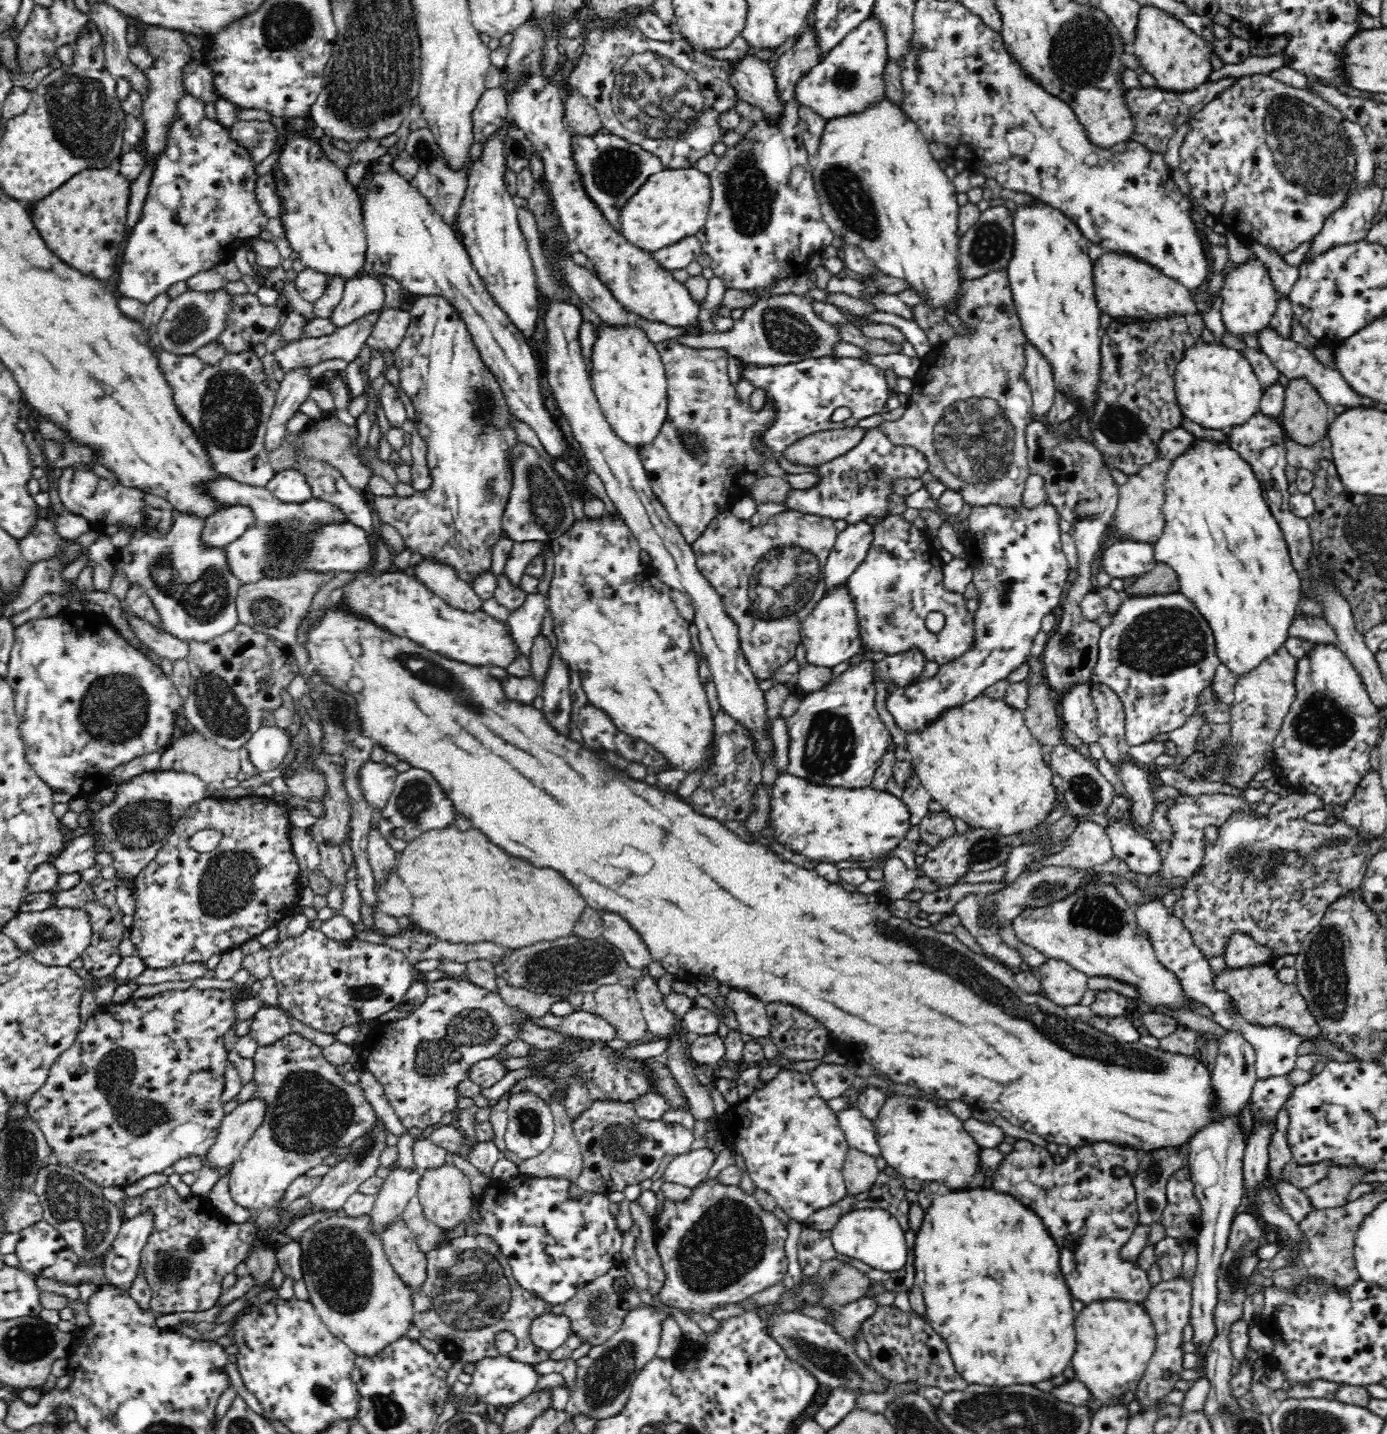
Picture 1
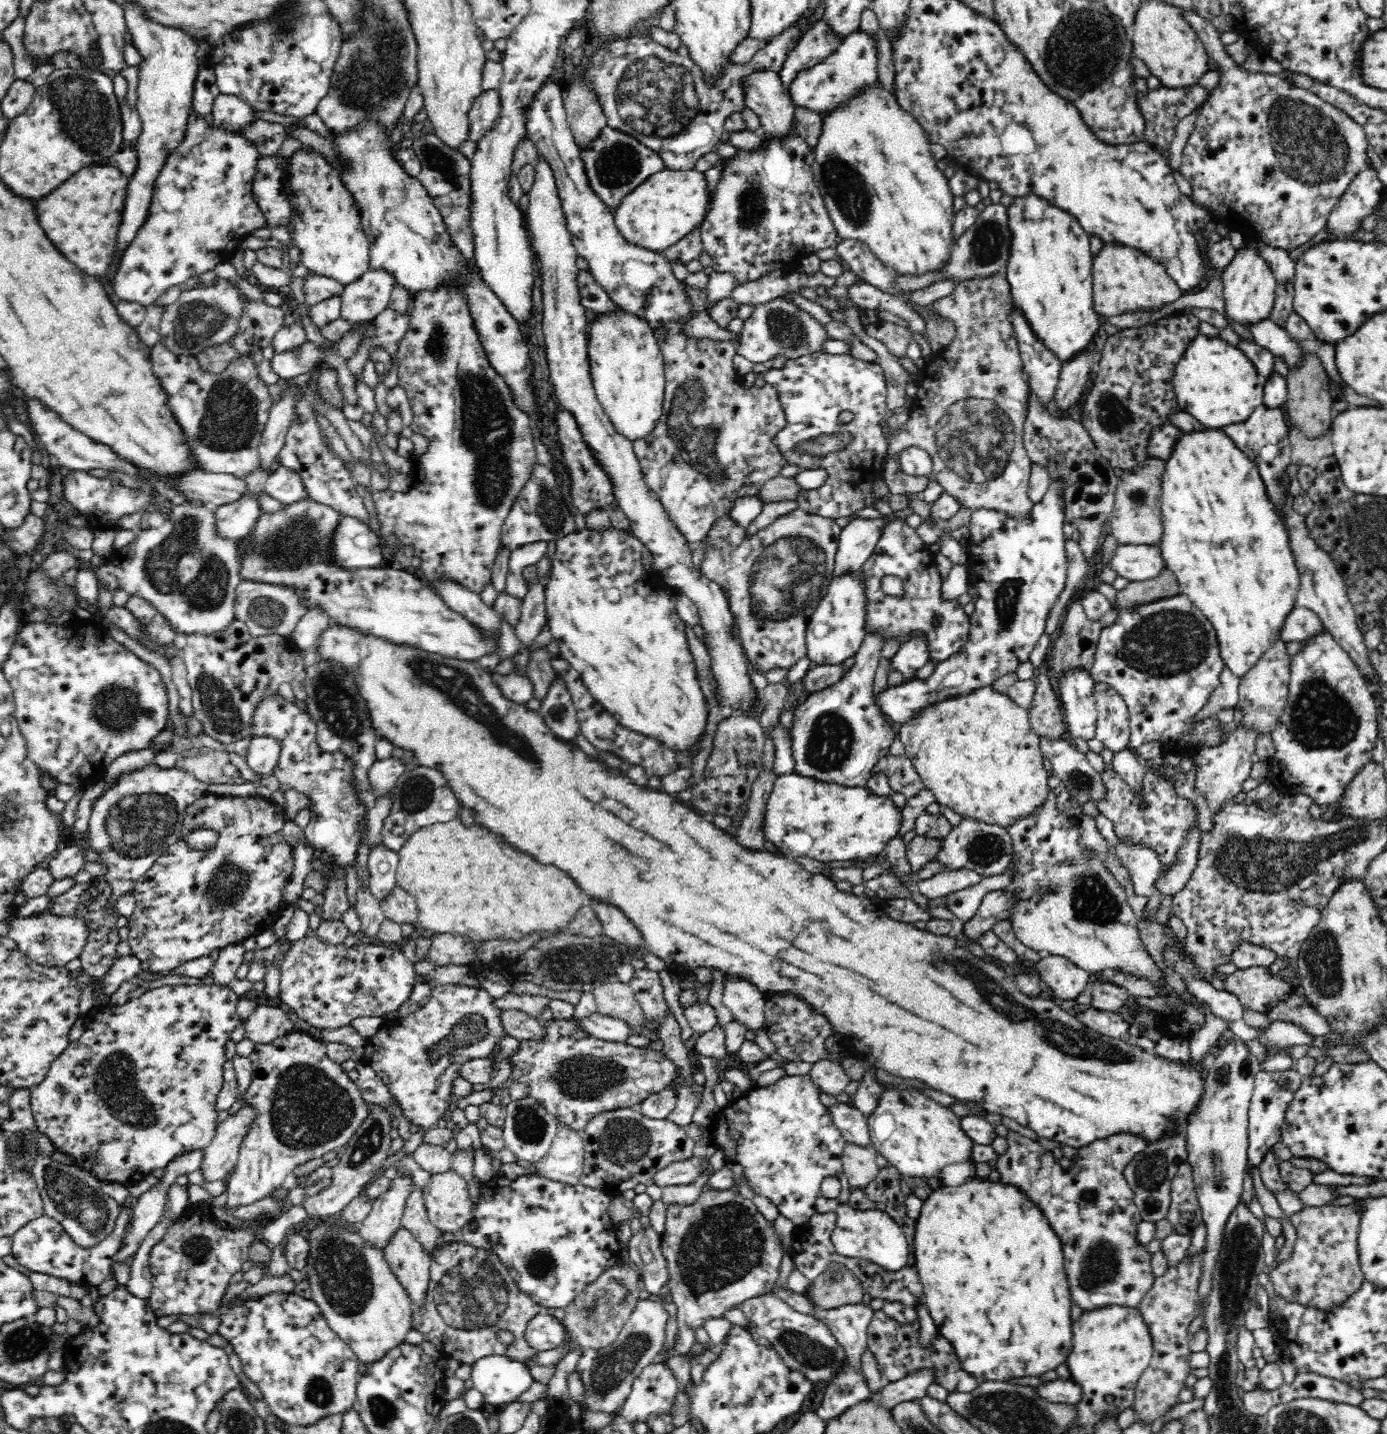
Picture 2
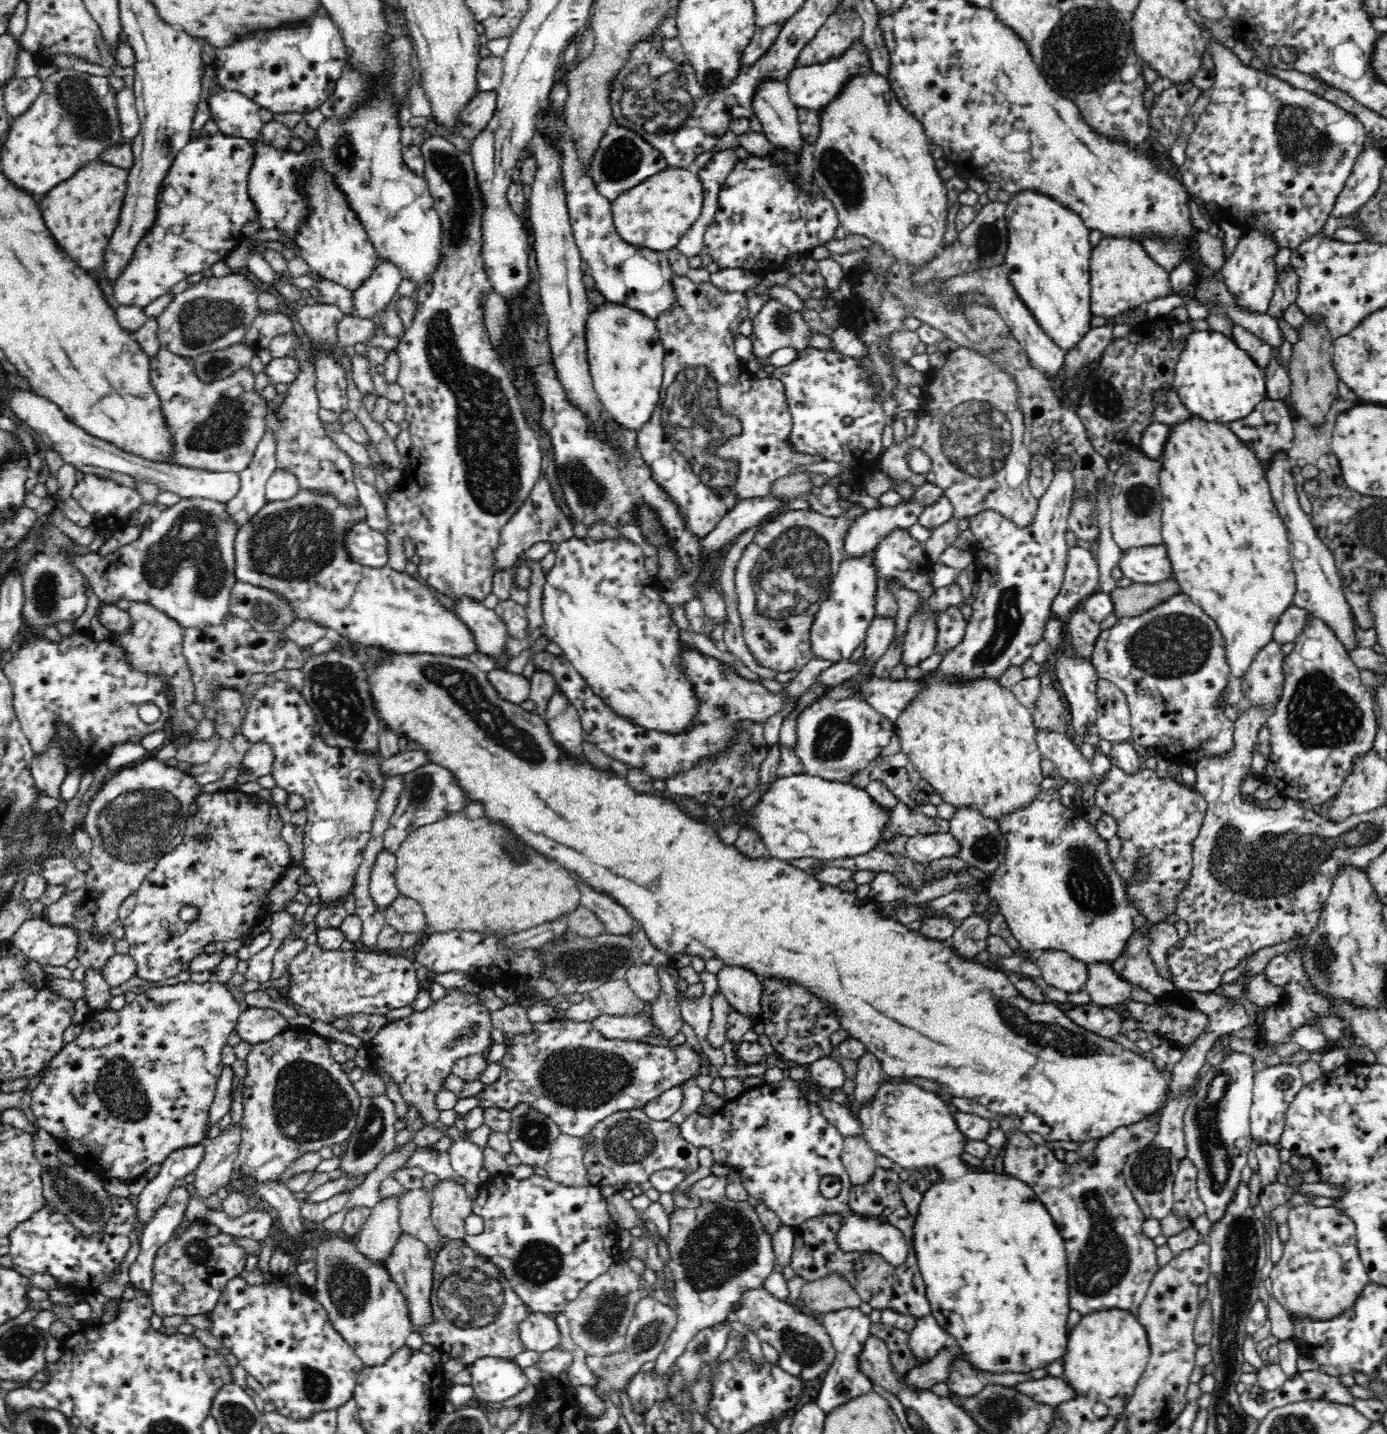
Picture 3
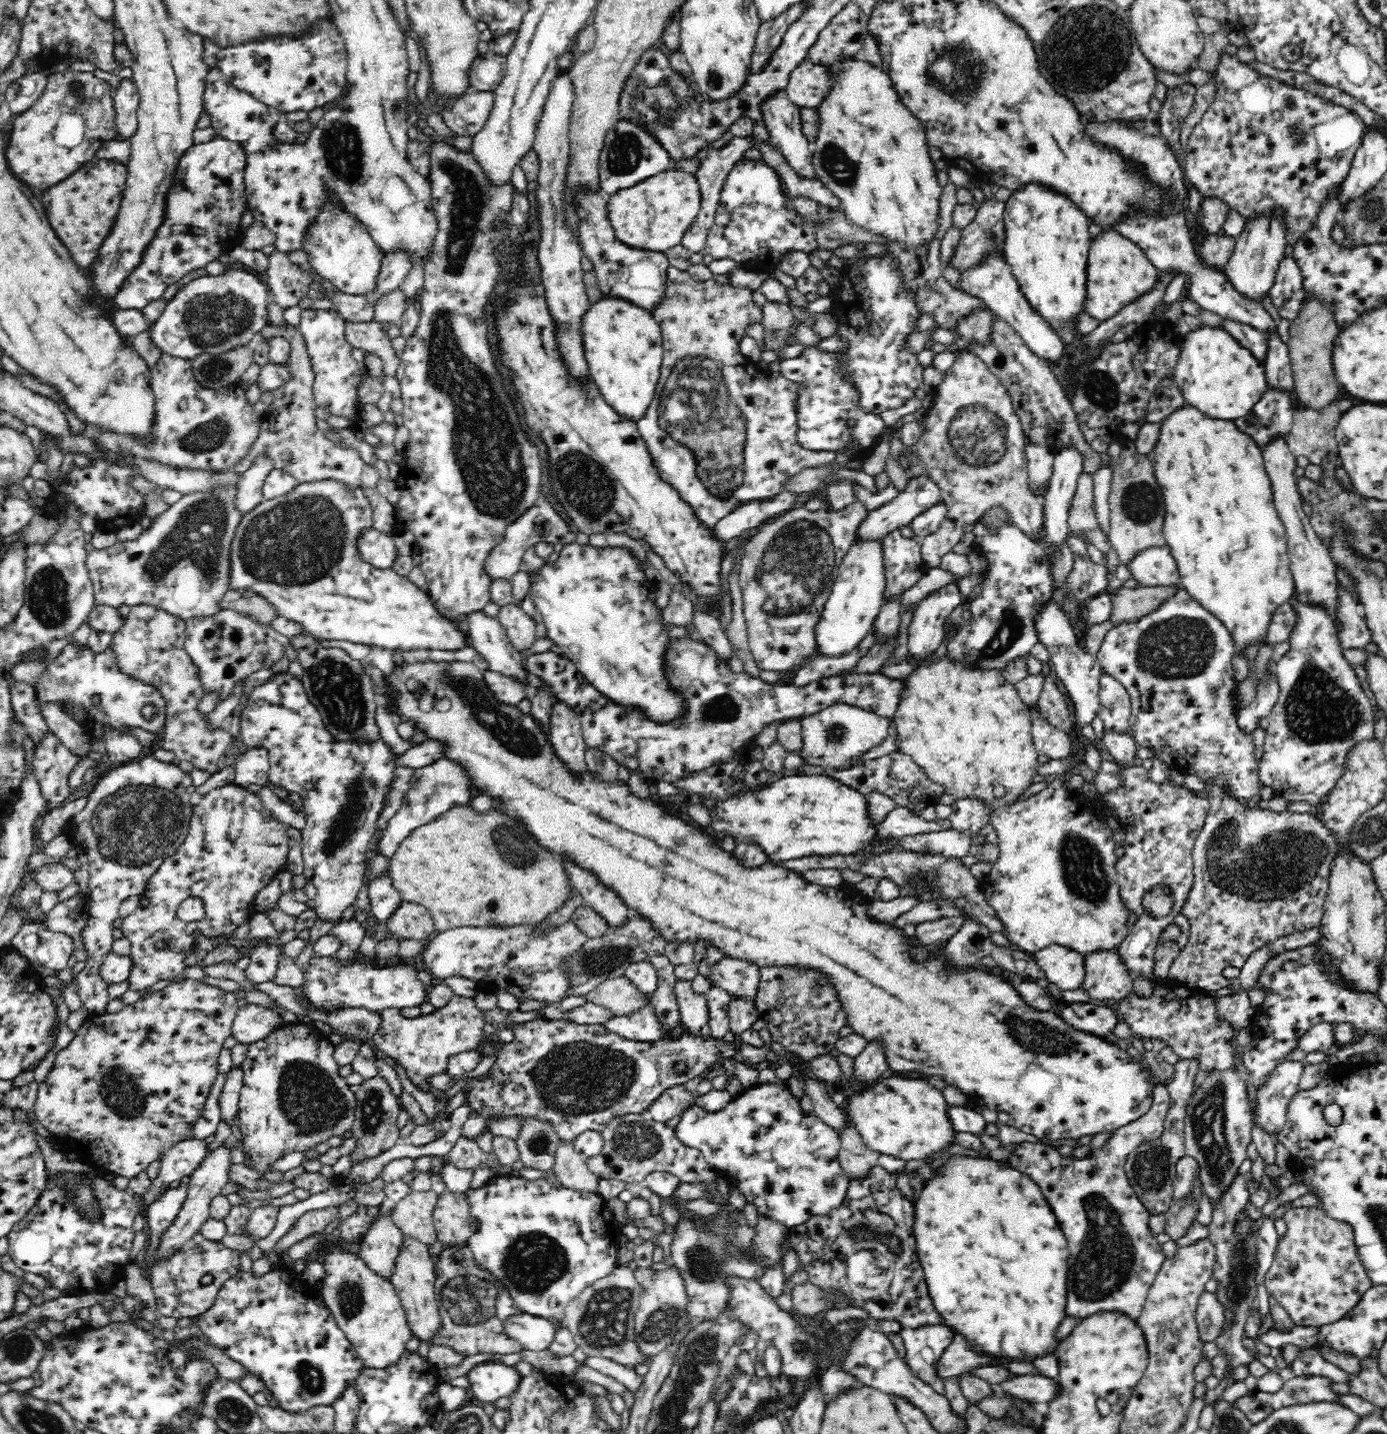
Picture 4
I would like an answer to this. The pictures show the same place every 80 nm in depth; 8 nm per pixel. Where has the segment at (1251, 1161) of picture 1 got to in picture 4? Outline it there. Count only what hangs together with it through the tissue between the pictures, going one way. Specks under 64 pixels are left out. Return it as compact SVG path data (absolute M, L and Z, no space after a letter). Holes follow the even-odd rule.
M1288 1060L1282 1062L1268 1078L1268 1082L1258 1088L1258 1107L1255 1120L1266 1130L1276 1135L1284 1126L1287 1109L1292 1097L1299 1091L1298 1083L1302 1078L1306 1062Z

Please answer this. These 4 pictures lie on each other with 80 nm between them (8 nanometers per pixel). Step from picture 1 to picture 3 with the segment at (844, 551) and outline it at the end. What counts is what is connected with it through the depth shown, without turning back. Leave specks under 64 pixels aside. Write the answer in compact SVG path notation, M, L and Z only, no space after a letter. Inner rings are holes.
M926 481L925 484L918 484L914 487L914 494L908 500L900 500L900 504L896 506L884 506L883 508L874 508L874 510L867 510L867 512L855 521L855 524L850 528L846 536L846 552L847 558L854 558L854 556L866 556L872 554L876 545L883 542L894 530L906 529L908 530L917 523L917 519L928 506L932 506L940 498L943 498L941 488L938 488L934 483Z

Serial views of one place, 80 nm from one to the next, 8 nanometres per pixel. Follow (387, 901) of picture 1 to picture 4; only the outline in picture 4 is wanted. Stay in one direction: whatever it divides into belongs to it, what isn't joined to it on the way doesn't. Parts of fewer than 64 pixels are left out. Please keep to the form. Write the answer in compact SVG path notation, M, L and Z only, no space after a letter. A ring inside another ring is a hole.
M402 902L386 925L400 940L428 941L438 933L428 908L410 902Z

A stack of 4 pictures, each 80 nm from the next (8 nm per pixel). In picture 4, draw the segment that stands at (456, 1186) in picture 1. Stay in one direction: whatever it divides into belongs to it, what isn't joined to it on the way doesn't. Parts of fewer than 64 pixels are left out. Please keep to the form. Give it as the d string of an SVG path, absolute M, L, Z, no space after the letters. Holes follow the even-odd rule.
M447 1190L440 1194L433 1214L438 1242L446 1249L467 1246L468 1238L475 1233L472 1217L465 1194L454 1194Z

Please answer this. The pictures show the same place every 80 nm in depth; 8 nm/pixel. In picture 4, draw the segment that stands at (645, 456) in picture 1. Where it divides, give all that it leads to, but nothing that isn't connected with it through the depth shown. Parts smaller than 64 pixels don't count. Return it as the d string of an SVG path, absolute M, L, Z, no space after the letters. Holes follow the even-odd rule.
M682 243L664 252L670 264L665 270L664 295L661 296L660 302L656 303L651 310L652 316L659 323L660 329L662 329L662 364L659 370L659 381L655 386L654 398L647 406L647 409L639 416L637 427L640 433L642 433L644 441L647 442L648 451L652 455L652 459L654 459L660 477L676 487L682 499L692 506L697 518L700 518L705 523L705 526L714 529L715 525L722 518L727 518L734 510L740 509L740 506L748 502L763 502L772 499L785 491L788 478L795 477L796 474L800 474L802 470L808 467L817 467L829 462L835 462L834 458L836 458L837 454L836 451L826 450L816 452L800 445L799 438L797 437L799 429L799 398L800 392L804 388L804 383L792 381L792 379L784 377L781 371L764 370L761 364L758 365L758 361L754 362L748 356L740 354L740 340L748 334L746 330L752 324L762 325L762 322L764 322L763 307L758 306L754 302L754 289L749 286L732 285L732 283L722 284L714 279L707 280L706 282L696 280L687 271L688 267L692 265L690 260L691 253Z

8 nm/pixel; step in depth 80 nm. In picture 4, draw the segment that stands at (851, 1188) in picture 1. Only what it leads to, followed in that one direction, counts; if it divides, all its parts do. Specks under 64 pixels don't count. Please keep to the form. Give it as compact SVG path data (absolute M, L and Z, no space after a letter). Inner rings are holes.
M852 1127L839 1132L841 1148L838 1153L839 1165L850 1178L862 1178L878 1164L880 1153L870 1150Z

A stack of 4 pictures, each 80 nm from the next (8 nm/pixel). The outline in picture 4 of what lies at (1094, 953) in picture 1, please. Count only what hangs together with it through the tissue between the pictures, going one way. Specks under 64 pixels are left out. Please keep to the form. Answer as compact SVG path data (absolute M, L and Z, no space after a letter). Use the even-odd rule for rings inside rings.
M1048 779L1048 784L1044 790L1040 790L1037 794L1029 796L1027 799L1018 798L1016 802L999 806L992 810L989 816L990 826L996 830L998 835L998 846L1000 846L1000 854L994 862L988 875L988 889L985 890L985 901L993 912L996 913L997 919L1003 925L1001 933L1006 936L1012 944L1020 946L1024 952L1034 954L1036 951L1046 948L1049 944L1062 944L1068 946L1085 955L1094 949L1119 947L1123 938L1127 935L1128 914L1129 910L1124 906L1119 895L1119 882L1117 881L1116 862L1119 861L1122 847L1114 840L1114 829L1108 823L1105 814L1105 807L1098 798L1086 798L1084 793L1079 791L1072 794L1068 790L1066 783L1062 780Z

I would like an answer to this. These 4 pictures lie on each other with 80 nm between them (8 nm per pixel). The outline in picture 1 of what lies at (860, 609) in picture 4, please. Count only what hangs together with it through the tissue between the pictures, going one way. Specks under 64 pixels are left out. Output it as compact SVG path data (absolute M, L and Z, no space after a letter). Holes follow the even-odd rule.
M846 581L832 587L824 598L816 602L814 610L803 622L801 638L806 648L805 658L810 665L833 667L861 652L863 636L860 635L856 597Z

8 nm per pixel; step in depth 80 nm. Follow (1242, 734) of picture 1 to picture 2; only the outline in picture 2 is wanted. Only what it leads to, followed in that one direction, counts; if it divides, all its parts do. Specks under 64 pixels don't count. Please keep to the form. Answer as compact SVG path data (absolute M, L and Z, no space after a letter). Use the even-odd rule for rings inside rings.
M1278 640L1272 648L1265 650L1264 654L1254 663L1254 666L1241 676L1239 683L1238 708L1243 714L1242 725L1254 727L1256 736L1270 734L1275 726L1275 720L1283 713L1283 706L1287 697L1289 681L1289 662L1291 655L1287 652L1285 643Z

